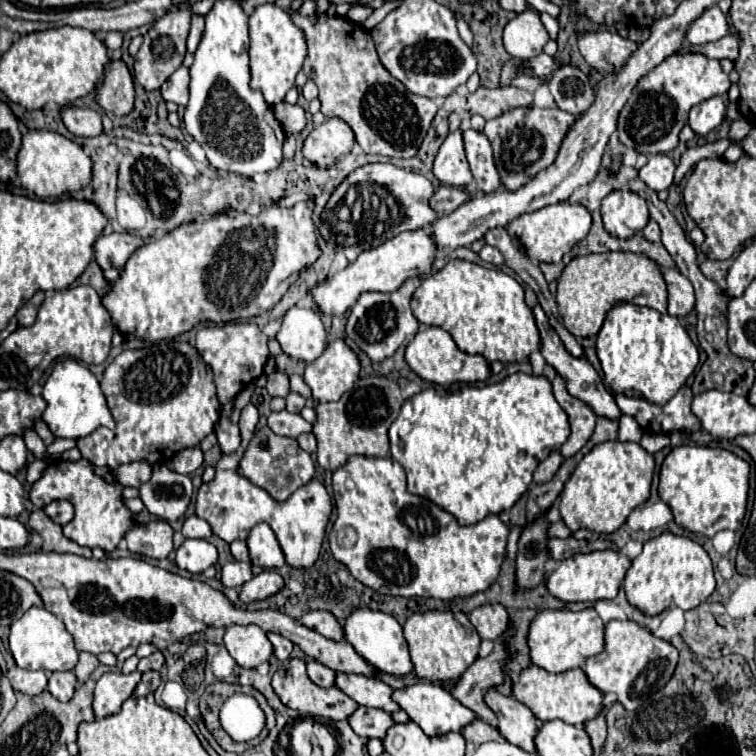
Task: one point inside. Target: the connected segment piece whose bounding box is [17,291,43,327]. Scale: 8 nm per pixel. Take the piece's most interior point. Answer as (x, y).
(26, 315)

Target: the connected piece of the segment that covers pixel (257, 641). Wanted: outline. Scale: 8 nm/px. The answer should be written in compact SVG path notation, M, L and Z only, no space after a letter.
M233 625L225 633L225 649L239 667L253 669L273 657L273 645L257 625Z

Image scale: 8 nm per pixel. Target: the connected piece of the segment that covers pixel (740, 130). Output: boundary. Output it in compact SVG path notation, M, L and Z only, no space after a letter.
M737 119L729 127L729 137L735 139L735 141L741 141L749 133L749 129L751 129L751 125L745 119Z

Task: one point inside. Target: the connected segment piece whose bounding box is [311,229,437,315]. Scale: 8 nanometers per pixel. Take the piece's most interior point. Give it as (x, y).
(410, 254)

